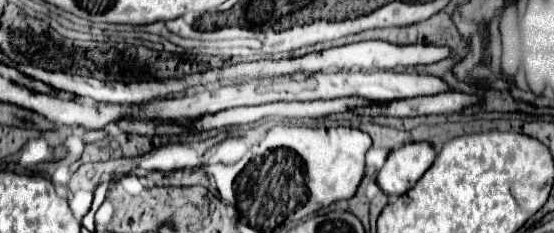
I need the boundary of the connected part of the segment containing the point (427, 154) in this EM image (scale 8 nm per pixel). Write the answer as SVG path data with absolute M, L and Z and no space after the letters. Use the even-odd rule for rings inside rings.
M429 142L405 144L389 154L385 166L377 174L377 184L387 196L401 196L415 186L415 182L433 164L435 156L437 154Z

